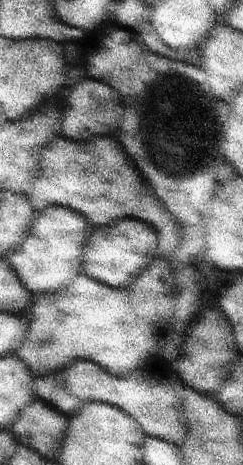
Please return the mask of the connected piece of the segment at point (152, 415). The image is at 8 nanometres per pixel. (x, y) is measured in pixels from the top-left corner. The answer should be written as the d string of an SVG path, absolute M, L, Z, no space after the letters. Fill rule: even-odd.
M73 361L69 367L59 371L57 375L40 375L37 378L37 395L53 408L69 416L77 415L79 409L87 403L108 403L121 407L133 419L137 419L137 427L145 436L156 436L157 439L168 440L169 443L179 443L184 446L189 439L185 411L177 406L177 395L173 395L175 375L159 375L159 383L149 383L149 379L137 379L137 375L111 375L105 368L91 361ZM171 377L171 381L167 381Z

